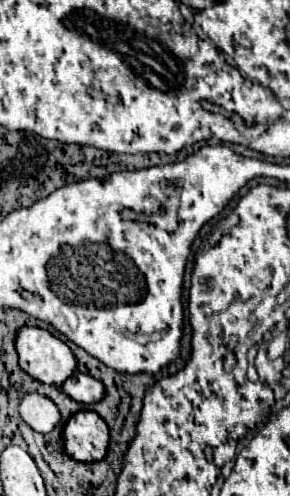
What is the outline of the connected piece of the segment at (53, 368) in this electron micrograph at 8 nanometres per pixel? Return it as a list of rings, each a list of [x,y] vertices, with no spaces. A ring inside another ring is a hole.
[[[22,328],[16,338],[20,368],[42,384],[62,386],[78,368],[78,362],[60,338],[42,328]]]

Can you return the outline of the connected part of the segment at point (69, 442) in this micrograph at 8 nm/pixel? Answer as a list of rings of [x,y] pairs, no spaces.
[[[92,410],[76,412],[64,426],[64,446],[78,462],[98,462],[110,444],[108,424]]]

